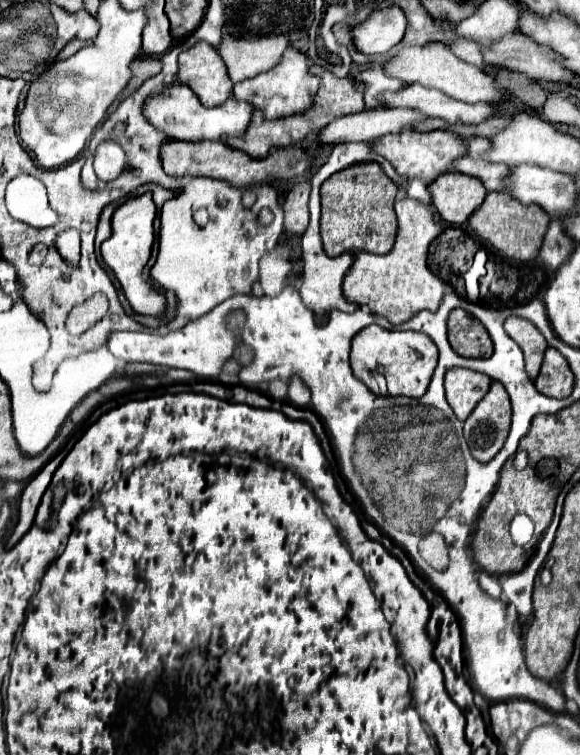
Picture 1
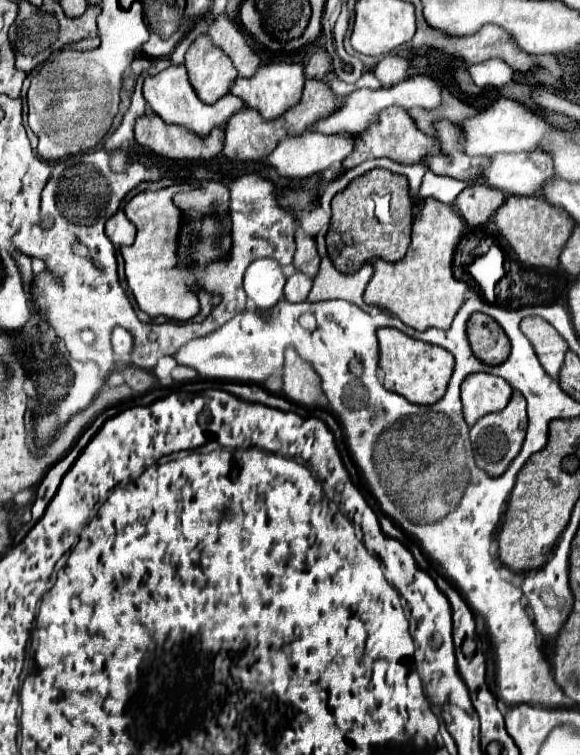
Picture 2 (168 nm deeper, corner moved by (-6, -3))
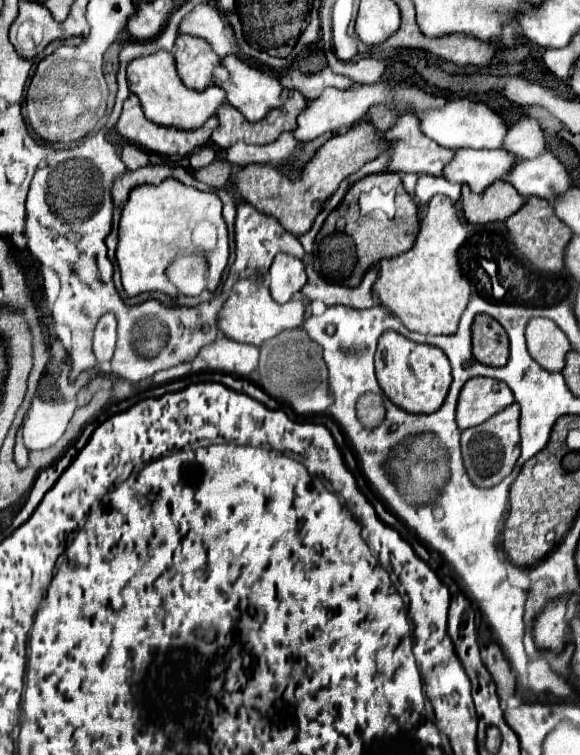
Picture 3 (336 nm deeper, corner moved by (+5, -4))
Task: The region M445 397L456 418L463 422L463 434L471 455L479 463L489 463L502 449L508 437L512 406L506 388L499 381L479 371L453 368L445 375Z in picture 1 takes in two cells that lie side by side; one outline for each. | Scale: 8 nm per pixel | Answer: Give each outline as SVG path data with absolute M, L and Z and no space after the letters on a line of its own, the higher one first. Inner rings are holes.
M453 368L445 375L445 397L456 418L464 422L492 386L492 378L467 368Z
M492 380L492 386L474 411L463 422L463 434L471 455L479 463L489 463L502 449L508 437L512 418L512 406L506 388L499 381Z

